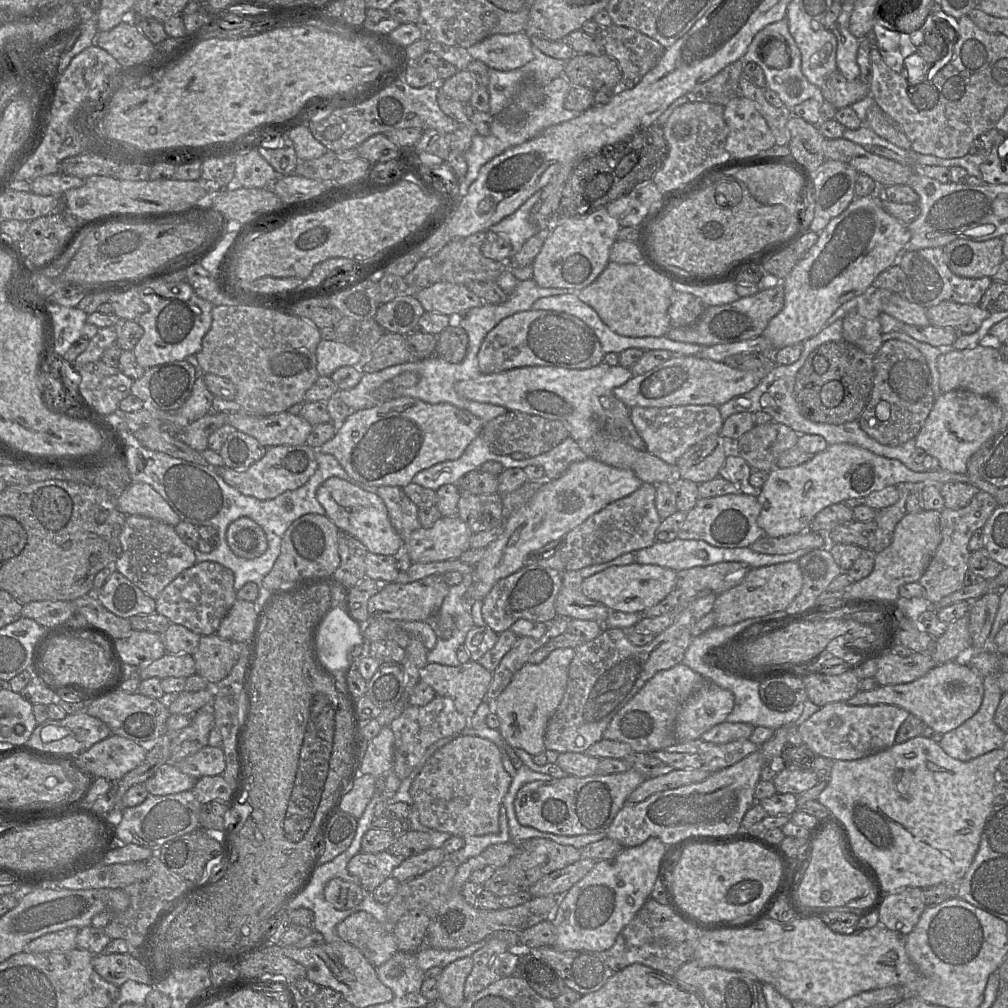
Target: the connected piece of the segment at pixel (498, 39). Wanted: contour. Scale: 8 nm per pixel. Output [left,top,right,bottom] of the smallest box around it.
[466,32,534,71]

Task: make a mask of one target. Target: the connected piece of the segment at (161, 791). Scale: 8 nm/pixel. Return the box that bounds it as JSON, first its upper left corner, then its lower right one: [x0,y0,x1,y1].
[143,763,197,795]

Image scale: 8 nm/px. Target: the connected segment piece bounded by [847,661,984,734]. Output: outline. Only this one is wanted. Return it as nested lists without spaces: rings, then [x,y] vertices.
[[[949,661],[910,683],[880,685],[870,691],[859,690],[847,703],[855,706],[895,705],[918,717],[936,732],[944,734],[959,727],[979,710],[983,693],[983,677],[978,672],[963,661]]]

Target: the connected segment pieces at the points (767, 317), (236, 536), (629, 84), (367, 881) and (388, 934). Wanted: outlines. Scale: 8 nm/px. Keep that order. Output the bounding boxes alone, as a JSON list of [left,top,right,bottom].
[[665,282,784,346],[226,517,268,559],[603,24,665,88],[347,851,404,892],[336,911,397,967]]

